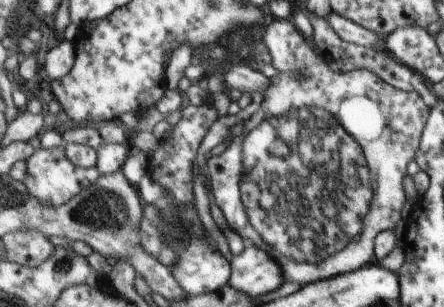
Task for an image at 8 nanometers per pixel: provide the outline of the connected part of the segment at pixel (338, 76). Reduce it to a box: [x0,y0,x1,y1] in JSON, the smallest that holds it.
[209,18,428,286]

